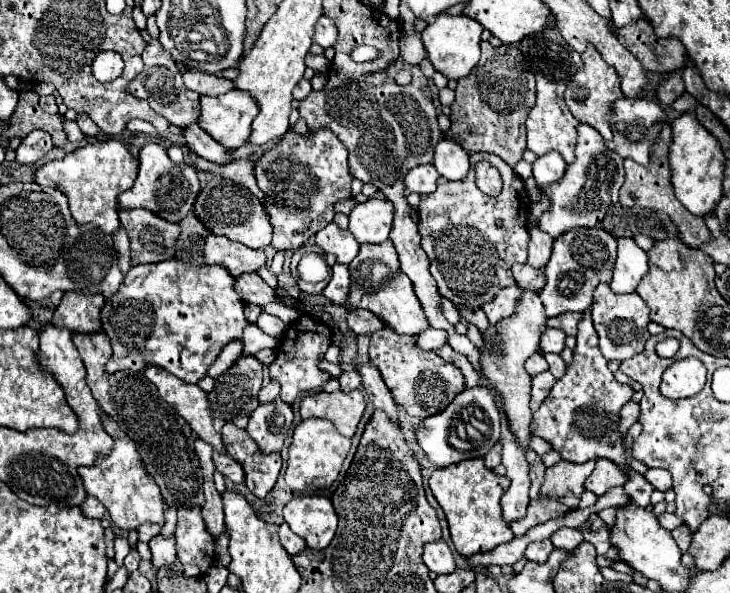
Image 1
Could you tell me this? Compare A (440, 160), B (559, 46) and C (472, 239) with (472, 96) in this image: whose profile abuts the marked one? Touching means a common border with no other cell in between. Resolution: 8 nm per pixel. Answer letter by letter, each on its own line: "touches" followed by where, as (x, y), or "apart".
A: touches (458, 144)
B: touches (535, 93)
C: touches (492, 153)

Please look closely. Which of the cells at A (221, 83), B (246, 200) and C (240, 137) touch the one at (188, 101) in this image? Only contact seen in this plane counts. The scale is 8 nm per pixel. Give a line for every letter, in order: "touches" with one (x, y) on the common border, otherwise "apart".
A: touches (187, 87)
B: apart
C: touches (199, 110)

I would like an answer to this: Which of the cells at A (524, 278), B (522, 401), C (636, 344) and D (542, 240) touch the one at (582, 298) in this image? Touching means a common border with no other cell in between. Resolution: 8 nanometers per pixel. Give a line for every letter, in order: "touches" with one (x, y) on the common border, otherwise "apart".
A: touches (545, 279)
B: touches (543, 304)
C: touches (593, 292)
D: touches (550, 255)

